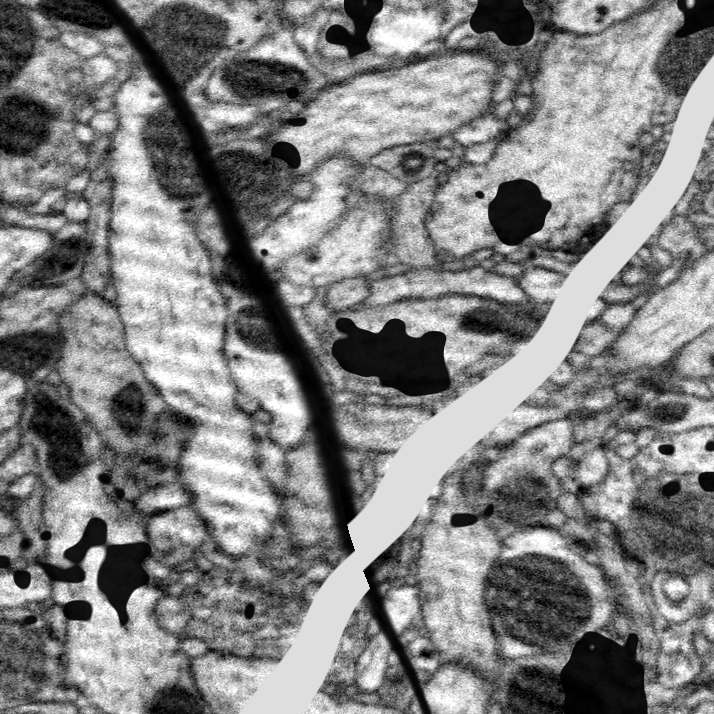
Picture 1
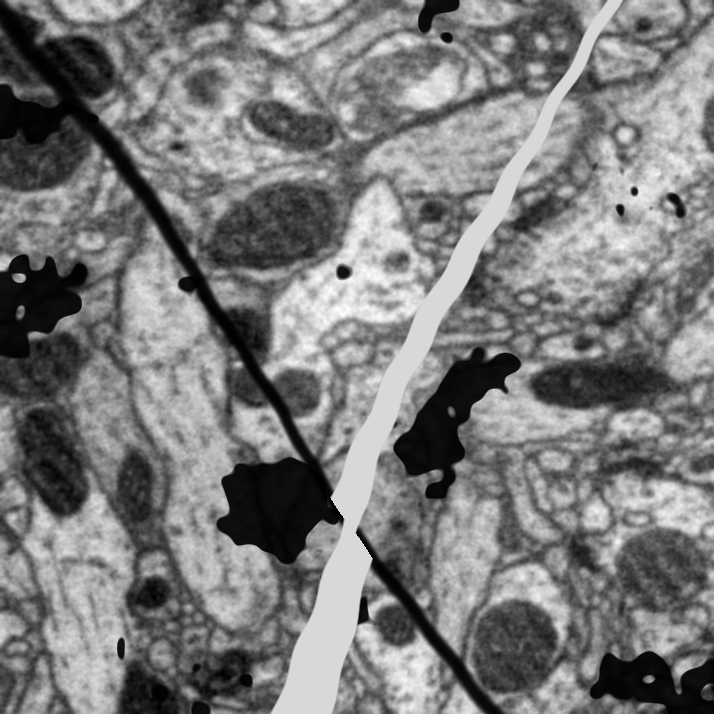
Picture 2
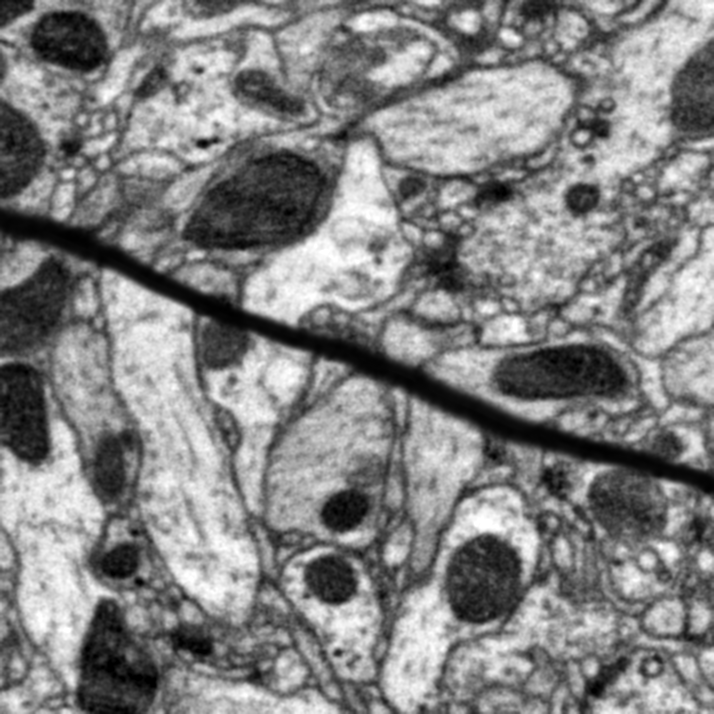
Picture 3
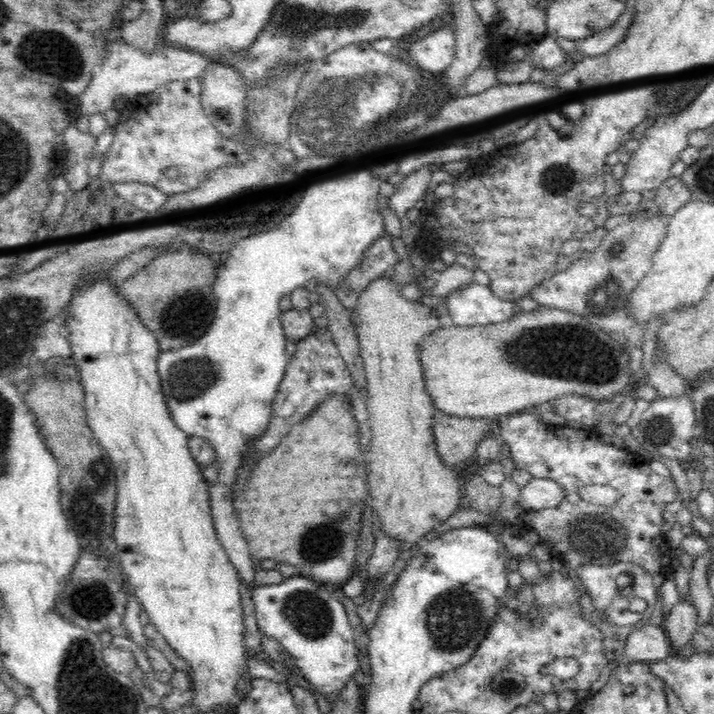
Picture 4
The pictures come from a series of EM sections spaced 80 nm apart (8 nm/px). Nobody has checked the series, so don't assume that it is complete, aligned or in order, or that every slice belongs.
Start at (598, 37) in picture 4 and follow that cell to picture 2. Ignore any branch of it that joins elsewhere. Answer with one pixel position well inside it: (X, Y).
(700, 6)

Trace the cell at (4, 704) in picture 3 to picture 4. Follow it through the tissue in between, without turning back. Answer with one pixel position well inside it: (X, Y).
(27, 713)

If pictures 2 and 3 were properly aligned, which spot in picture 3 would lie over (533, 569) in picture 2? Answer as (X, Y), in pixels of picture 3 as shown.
(504, 498)

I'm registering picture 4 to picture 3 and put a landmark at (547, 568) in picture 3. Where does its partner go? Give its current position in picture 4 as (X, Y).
(520, 604)

